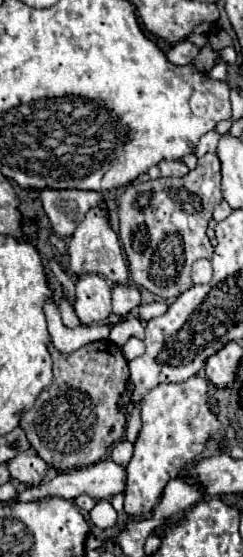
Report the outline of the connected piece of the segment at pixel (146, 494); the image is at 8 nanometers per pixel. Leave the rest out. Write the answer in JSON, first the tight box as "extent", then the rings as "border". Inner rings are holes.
{"extent":[124,376,220,516],"border":[[[192,376],[190,380],[182,382],[182,384],[158,384],[156,388],[152,388],[146,396],[144,396],[144,406],[142,406],[142,430],[136,438],[134,444],[134,456],[130,460],[130,464],[126,466],[126,502],[124,502],[124,510],[132,516],[140,516],[140,514],[148,514],[154,510],[154,506],[158,504],[164,486],[168,484],[170,478],[176,478],[178,472],[182,472],[188,464],[194,462],[194,458],[204,450],[206,440],[218,432],[220,422],[216,420],[216,416],[212,416],[212,412],[208,410],[208,388],[206,388],[206,380],[200,376]]]}

